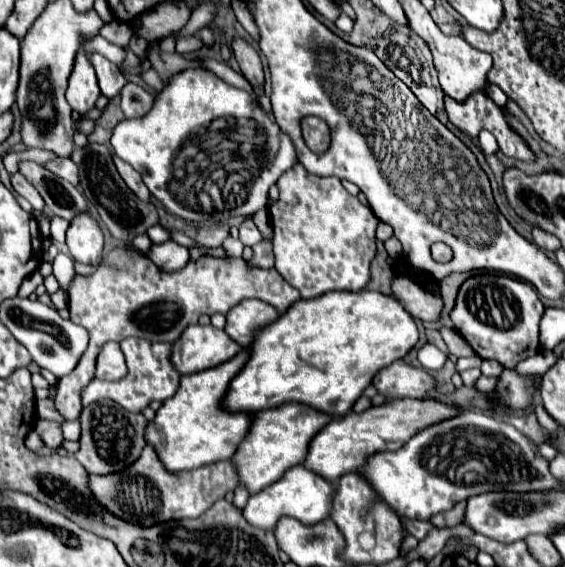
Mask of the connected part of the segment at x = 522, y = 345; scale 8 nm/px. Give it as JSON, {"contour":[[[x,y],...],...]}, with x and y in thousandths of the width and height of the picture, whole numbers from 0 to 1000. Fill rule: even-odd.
{"contour":[[[842,485],[835,492],[828,492],[814,513],[811,513],[811,527],[807,527],[807,541],[800,545],[796,559],[804,566],[804,577],[807,584],[832,605],[832,612],[842,619],[846,630],[853,633],[874,633],[881,637],[888,647],[896,651],[910,651],[917,644],[917,637],[924,633],[935,633],[942,626],[949,626],[956,619],[956,598],[952,598],[952,570],[959,563],[959,552],[963,552],[963,538],[949,517],[949,510],[931,499],[931,496],[917,496],[917,492],[906,492],[906,489],[896,489],[896,485],[860,485],[860,496],[857,496],[857,485]],[[860,503],[874,503],[881,506],[881,513],[892,520],[906,520],[899,527],[899,538],[903,538],[903,552],[896,549],[896,577],[878,577],[871,570],[860,570],[860,566],[850,566],[850,559],[842,556],[842,549],[835,545],[835,517],[846,510],[846,513],[857,513]]]}

